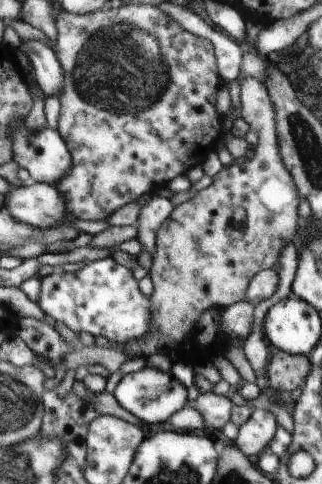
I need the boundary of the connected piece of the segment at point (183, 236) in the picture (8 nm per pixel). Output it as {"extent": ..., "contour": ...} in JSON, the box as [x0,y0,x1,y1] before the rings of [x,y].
{"extent":[19,77,300,374],"contour":[[[247,77],[241,83],[241,116],[249,124],[249,128],[258,134],[258,143],[255,147],[255,157],[246,158],[243,163],[233,163],[223,167],[221,172],[213,177],[213,183],[207,189],[195,193],[192,199],[175,205],[169,218],[161,225],[156,234],[156,251],[152,255],[152,265],[148,275],[153,280],[153,294],[150,296],[150,309],[152,326],[154,329],[141,340],[132,340],[126,348],[114,349],[69,345],[65,339],[45,322],[37,317],[21,318],[19,321],[20,339],[39,358],[50,362],[54,369],[63,367],[64,370],[77,370],[80,366],[98,364],[103,366],[110,374],[117,372],[129,354],[138,356],[151,356],[154,353],[163,353],[178,346],[197,325],[199,317],[207,308],[216,306],[224,309],[237,302],[243,302],[250,281],[260,272],[272,268],[279,262],[281,251],[291,239],[295,237],[299,228],[299,202],[300,194],[293,177],[285,168],[276,131],[275,109],[269,96],[266,85],[257,79]]]}

